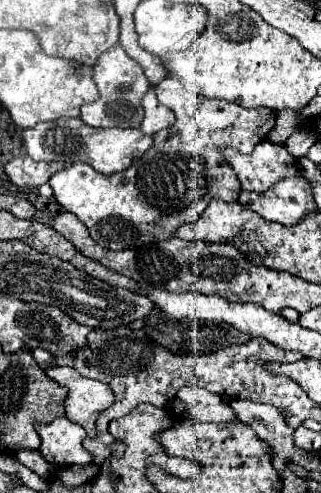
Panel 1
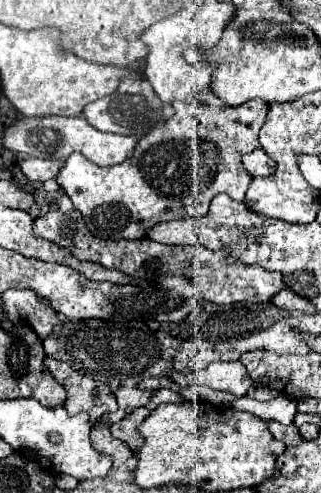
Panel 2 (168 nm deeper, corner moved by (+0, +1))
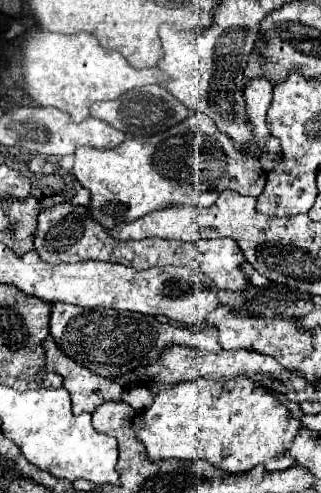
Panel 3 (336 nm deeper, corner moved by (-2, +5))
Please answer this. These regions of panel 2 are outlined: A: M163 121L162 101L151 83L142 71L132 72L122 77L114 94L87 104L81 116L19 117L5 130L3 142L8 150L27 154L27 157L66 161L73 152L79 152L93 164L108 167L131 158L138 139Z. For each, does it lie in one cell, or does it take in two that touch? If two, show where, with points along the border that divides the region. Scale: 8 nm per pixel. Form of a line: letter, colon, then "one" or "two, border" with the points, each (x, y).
A: two, border (83, 114), (93, 126), (102, 131), (132, 134), (139, 137)

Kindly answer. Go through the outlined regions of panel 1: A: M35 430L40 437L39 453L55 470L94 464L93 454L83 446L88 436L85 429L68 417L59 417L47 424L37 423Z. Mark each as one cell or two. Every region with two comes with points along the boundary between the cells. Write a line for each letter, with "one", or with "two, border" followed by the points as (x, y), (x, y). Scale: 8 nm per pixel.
A: one

